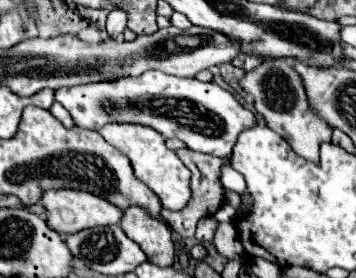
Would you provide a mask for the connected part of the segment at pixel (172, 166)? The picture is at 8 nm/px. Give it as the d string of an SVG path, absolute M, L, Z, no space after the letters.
M106 124L98 130L112 146L124 152L134 168L138 180L142 180L168 210L182 210L190 200L190 170L182 164L174 150L168 150L164 136L142 124Z

